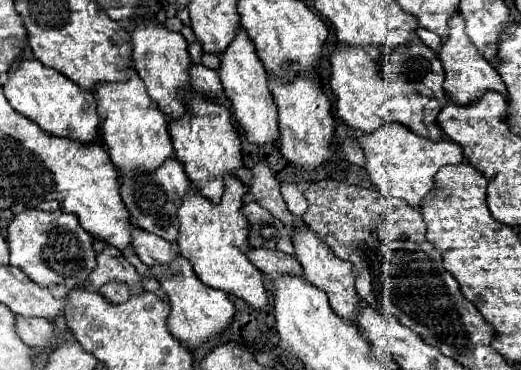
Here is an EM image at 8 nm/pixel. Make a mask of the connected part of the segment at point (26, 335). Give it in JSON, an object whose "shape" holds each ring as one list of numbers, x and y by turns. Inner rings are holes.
{"shape":[[22,315,16,317,16,333,30,347,44,349,52,341,54,329,56,329,54,323,42,317,32,317,32,319,22,317]]}

